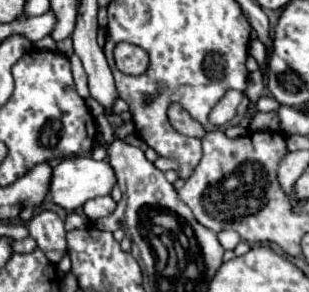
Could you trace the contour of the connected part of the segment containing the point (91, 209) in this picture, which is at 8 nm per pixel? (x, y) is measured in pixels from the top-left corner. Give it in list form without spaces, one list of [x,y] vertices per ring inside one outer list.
[[[105,195],[105,197],[89,199],[89,201],[83,205],[83,211],[87,213],[89,219],[101,219],[101,217],[111,215],[115,207],[117,207],[117,203],[113,201],[113,197],[111,197],[111,195]]]

